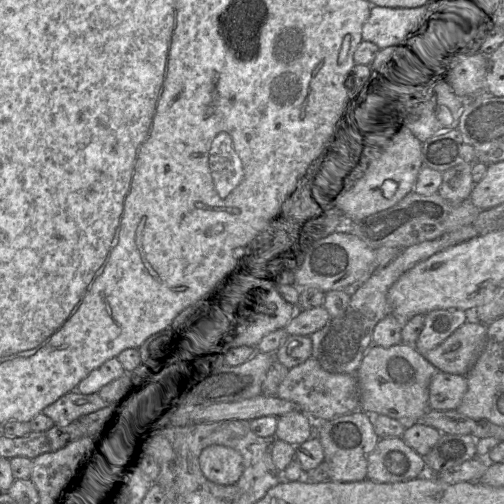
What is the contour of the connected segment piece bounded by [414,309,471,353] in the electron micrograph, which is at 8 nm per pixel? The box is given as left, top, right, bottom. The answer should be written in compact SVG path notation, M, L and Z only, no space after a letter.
M459 309L433 310L427 313L424 327L414 348L419 353L434 349L467 322L470 319L470 313Z

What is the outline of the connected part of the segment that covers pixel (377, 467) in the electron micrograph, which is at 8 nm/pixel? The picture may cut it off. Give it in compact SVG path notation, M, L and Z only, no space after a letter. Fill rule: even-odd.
M401 437L380 438L368 456L367 479L378 483L398 483L428 474L423 456L408 446Z

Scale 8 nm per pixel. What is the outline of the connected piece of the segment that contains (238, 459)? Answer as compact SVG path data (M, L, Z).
M210 445L202 450L199 464L204 476L213 483L235 484L243 472L243 458L235 449Z

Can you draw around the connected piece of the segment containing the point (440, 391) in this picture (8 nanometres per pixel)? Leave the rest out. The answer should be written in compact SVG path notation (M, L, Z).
M437 371L429 385L429 408L431 410L453 410L461 403L467 391L465 375Z

